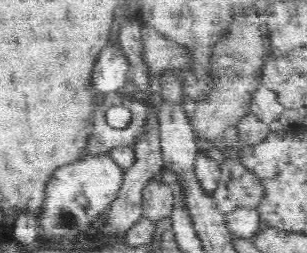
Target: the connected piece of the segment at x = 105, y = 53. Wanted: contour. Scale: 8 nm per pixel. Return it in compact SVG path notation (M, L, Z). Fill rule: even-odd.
M122 43L105 44L99 52L98 62L94 69L94 86L102 93L122 91L130 63L124 54Z

